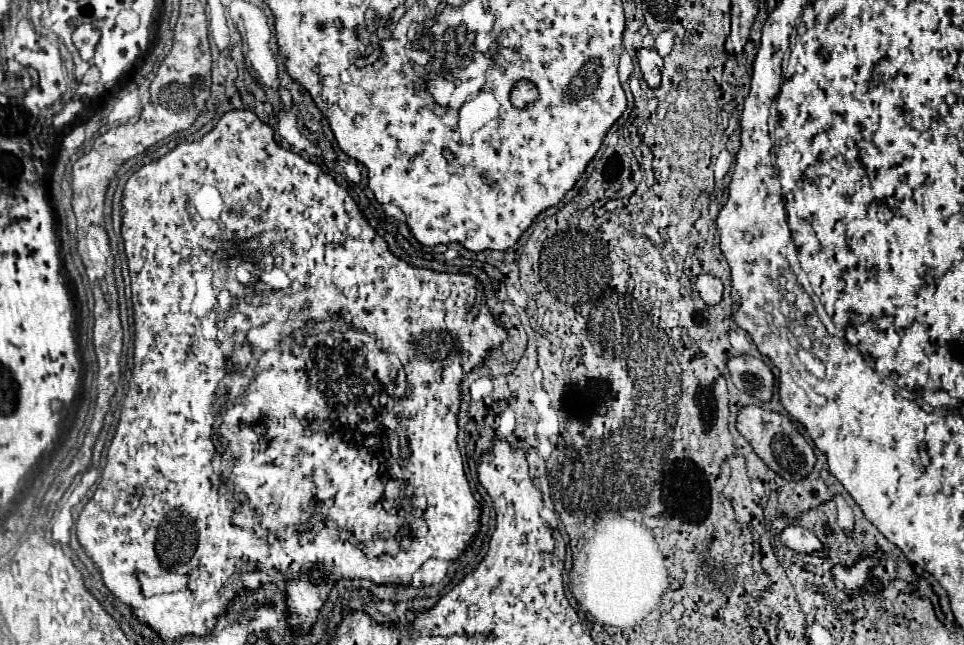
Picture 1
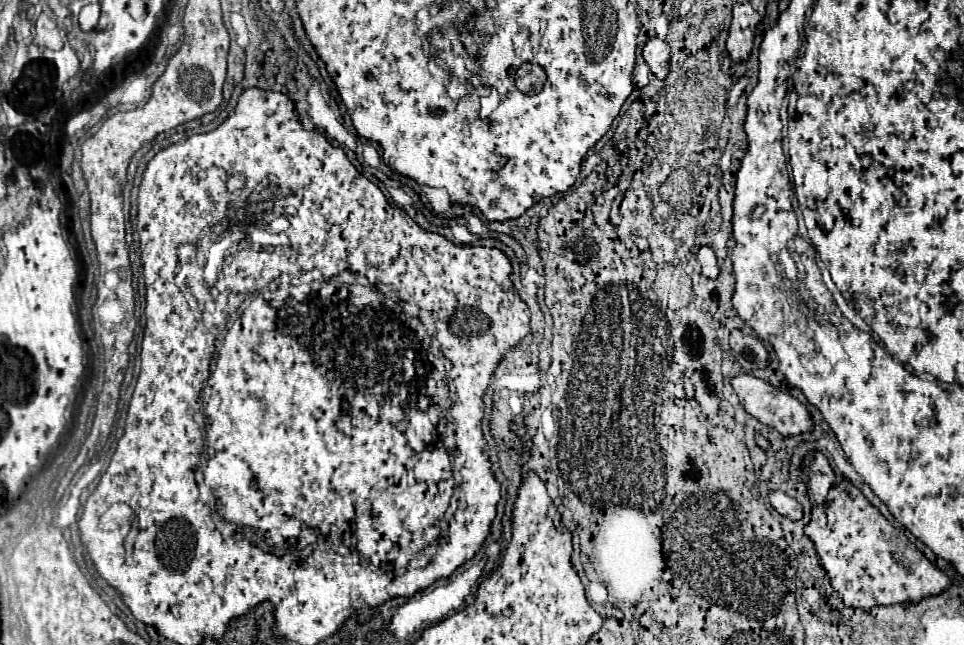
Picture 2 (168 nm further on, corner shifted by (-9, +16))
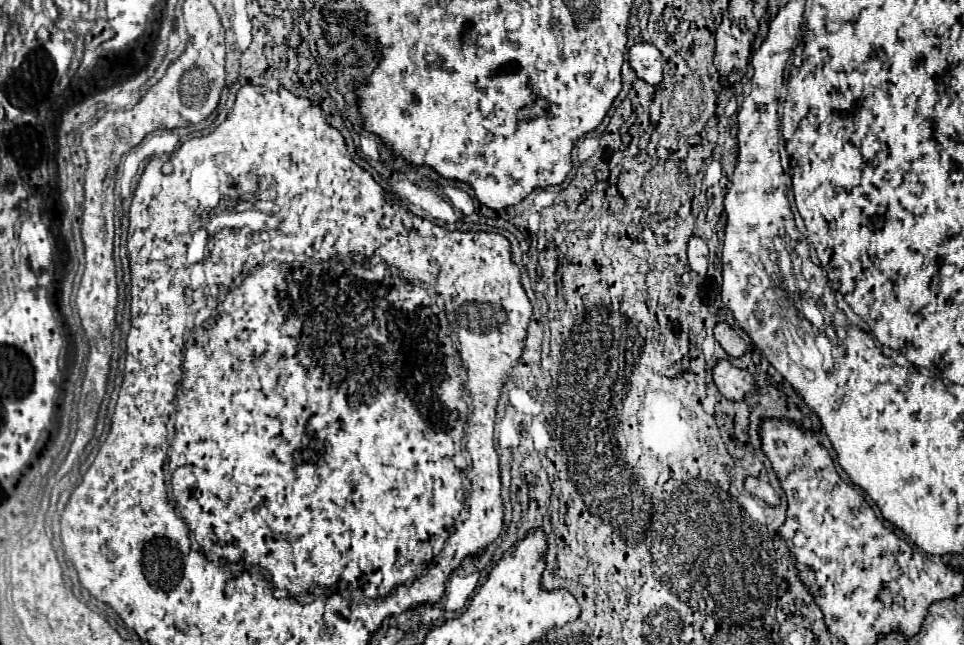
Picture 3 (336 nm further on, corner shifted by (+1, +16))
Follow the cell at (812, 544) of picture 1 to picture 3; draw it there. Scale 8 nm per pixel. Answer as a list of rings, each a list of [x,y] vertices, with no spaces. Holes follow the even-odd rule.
[[[746,478],[744,484],[746,484],[746,490],[748,490],[752,496],[764,500],[768,506],[776,508],[776,506],[780,504],[780,496],[774,492],[774,488],[772,488],[766,480],[762,480],[762,478]]]

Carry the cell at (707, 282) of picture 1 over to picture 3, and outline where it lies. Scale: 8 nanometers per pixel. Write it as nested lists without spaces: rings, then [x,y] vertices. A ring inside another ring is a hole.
[[[692,236],[688,242],[688,264],[694,272],[706,274],[708,268],[708,246],[702,238]]]

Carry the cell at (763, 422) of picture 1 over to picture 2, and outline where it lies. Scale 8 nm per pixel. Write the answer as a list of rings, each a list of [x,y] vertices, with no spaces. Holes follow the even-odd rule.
[[[738,374],[732,378],[732,388],[740,398],[740,404],[746,408],[748,414],[752,414],[754,418],[758,418],[760,422],[776,428],[782,436],[788,434],[802,434],[806,430],[812,430],[812,420],[808,416],[808,410],[788,392],[782,392],[778,388],[774,388],[772,384],[752,376],[752,374]]]

